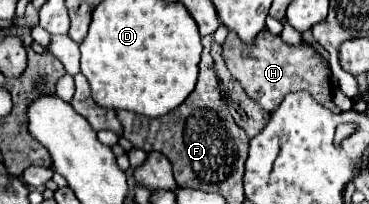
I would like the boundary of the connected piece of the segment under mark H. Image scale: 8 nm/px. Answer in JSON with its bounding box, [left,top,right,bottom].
[222,29,336,113]

